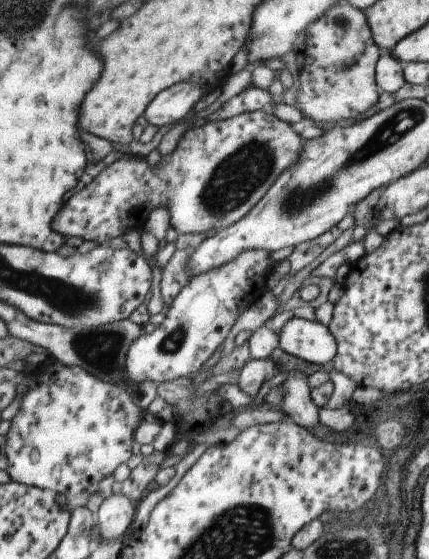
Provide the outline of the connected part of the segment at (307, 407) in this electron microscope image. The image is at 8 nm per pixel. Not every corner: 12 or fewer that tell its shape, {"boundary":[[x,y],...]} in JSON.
{"boundary":[[293,371],[282,385],[281,408],[291,422],[317,429],[320,407],[305,375]]}

